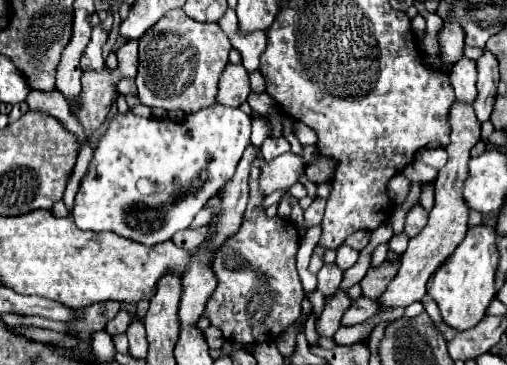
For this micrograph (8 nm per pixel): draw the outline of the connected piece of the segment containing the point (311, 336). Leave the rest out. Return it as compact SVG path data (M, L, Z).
M311 314L305 324L304 332L306 335L306 339L310 345L315 345L318 338L320 338L320 336L318 336L318 333L316 332L316 329L315 329L316 318L317 317L315 314Z

